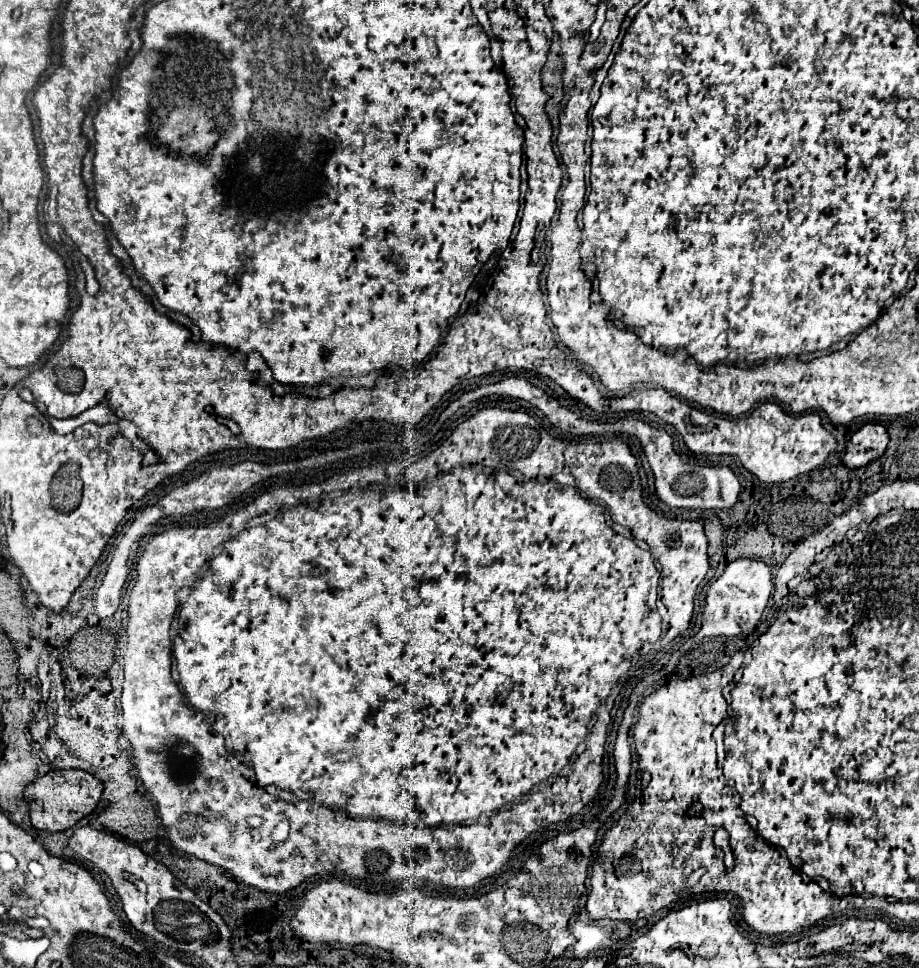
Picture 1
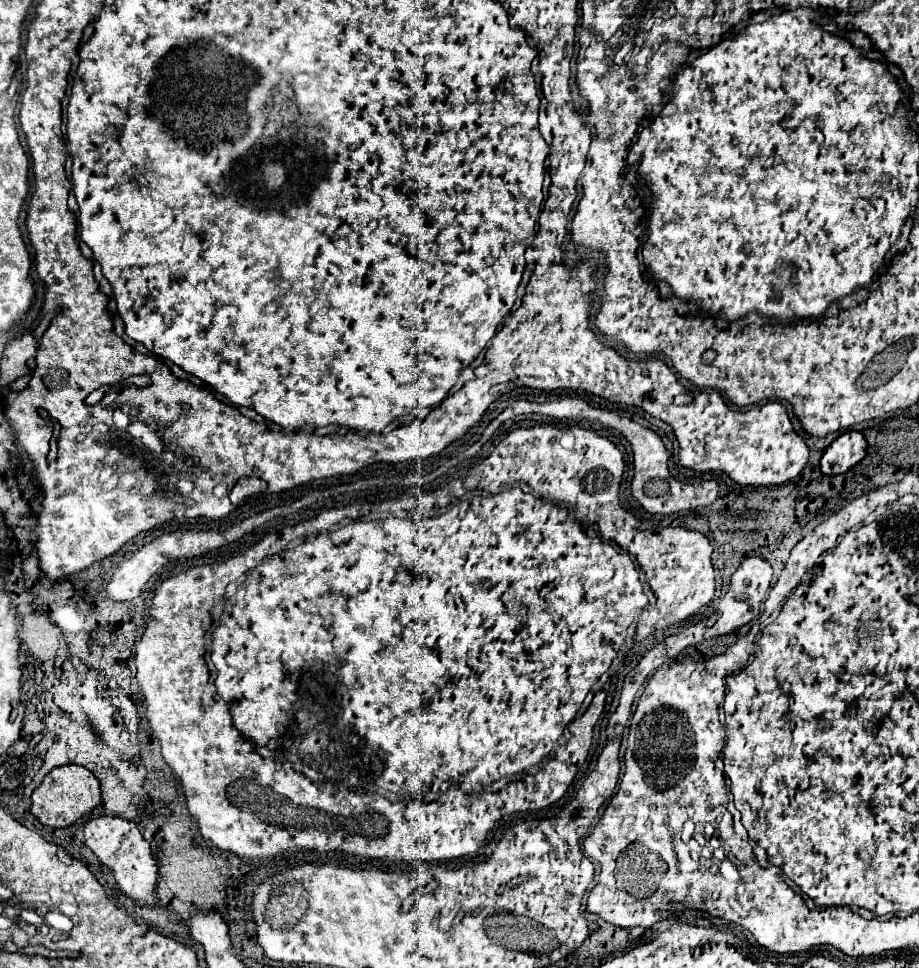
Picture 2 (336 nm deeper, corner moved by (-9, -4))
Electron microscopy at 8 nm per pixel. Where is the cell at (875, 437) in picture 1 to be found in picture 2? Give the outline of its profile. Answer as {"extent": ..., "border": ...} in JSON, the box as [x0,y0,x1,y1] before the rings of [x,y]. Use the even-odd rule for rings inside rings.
{"extent":[819,430,867,476],"border":[[[849,430],[825,448],[819,468],[827,476],[843,474],[849,468],[853,468],[857,462],[861,462],[865,454],[867,454],[867,440],[863,438],[861,432]]]}

